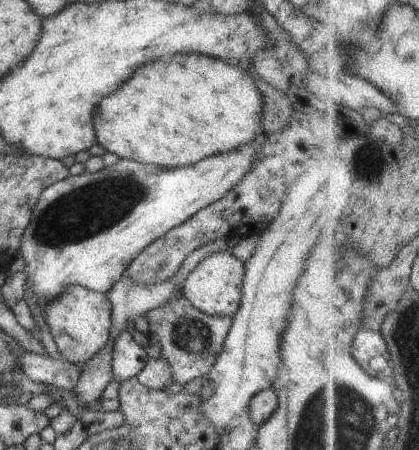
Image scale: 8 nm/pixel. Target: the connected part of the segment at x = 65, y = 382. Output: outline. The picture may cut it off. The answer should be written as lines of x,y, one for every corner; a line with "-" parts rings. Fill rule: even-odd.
22,352
19,356
21,371
35,382
54,384
59,388
70,389
76,387
80,370
78,366
70,361
54,360
44,354
43,356

